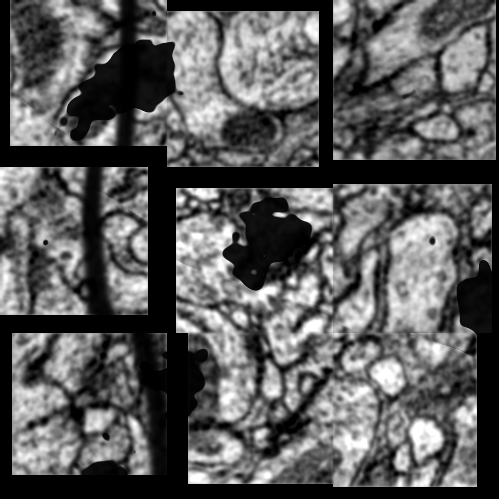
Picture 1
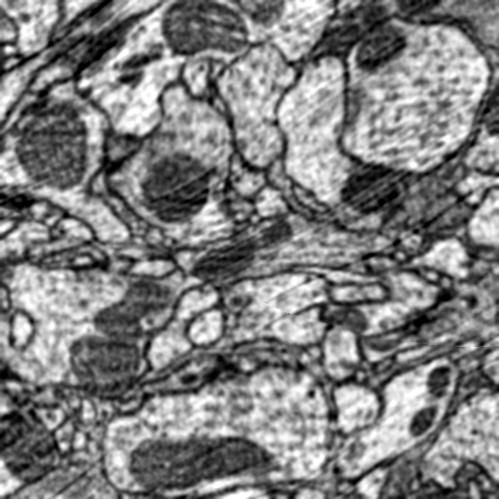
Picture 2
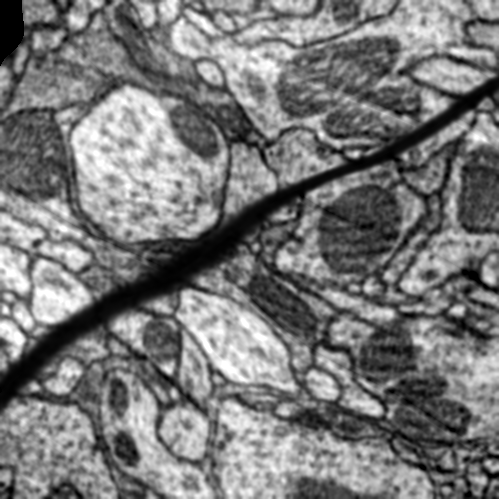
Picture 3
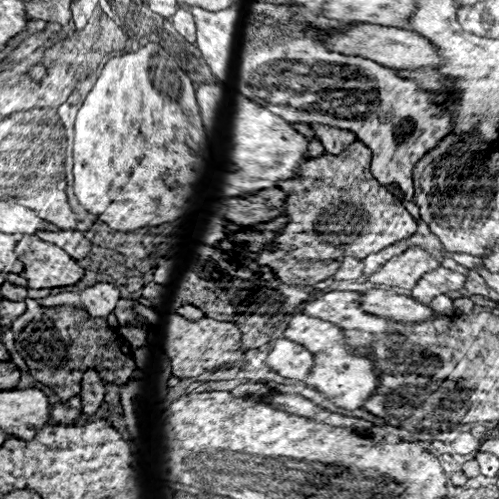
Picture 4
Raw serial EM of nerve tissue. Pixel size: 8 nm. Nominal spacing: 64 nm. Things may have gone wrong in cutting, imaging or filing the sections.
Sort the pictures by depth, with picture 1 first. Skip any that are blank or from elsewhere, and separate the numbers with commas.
1, 4, 2, 3

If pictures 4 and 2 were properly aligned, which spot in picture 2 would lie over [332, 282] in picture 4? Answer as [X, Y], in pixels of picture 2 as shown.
[166, 248]

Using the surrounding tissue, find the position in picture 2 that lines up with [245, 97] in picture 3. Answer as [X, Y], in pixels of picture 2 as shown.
[319, 19]

